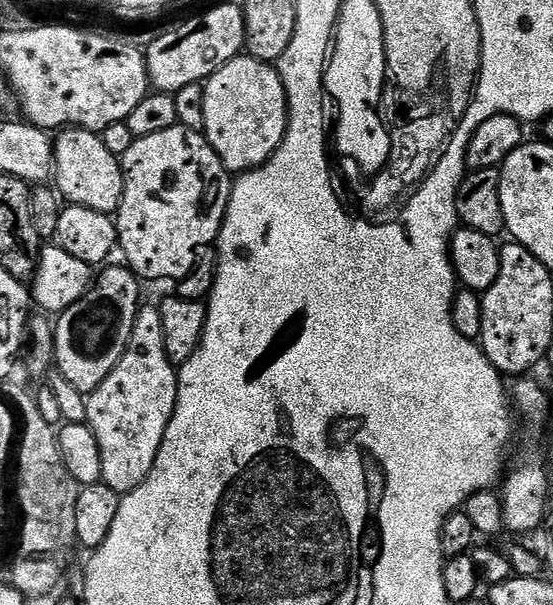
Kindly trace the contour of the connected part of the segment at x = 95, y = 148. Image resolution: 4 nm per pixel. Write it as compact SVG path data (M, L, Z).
M76 128L60 131L53 144L53 169L57 190L66 198L66 203L116 215L123 200L125 173L121 171L118 155L112 154L107 144L103 144L100 133Z

